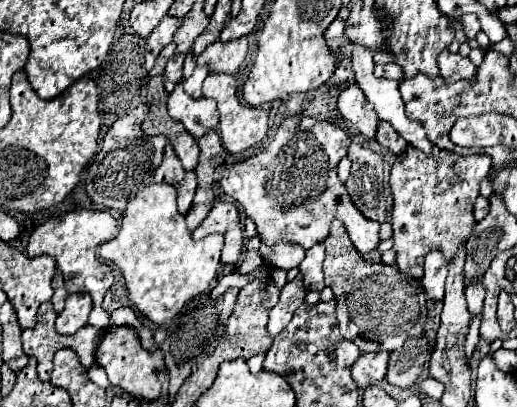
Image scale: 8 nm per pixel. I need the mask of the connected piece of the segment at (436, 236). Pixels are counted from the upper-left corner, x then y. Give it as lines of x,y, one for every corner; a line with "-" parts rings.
408,147
404,159
396,159
392,165
390,173
390,185
392,185
392,197
394,197
394,209
390,215
392,229
394,229
394,249
398,253
396,265
402,273
422,279
424,273
424,257
432,249
442,249
446,261
450,261
460,249
460,245
470,237
472,225
476,225
474,215
472,215
472,205
476,197
480,195
480,181
488,177
492,167
492,159
488,155
458,155
458,153
448,153
436,147
436,157
424,157
420,149

